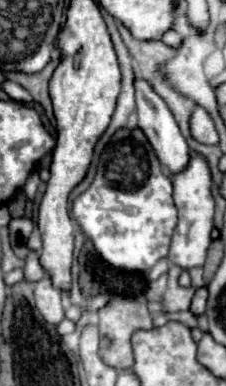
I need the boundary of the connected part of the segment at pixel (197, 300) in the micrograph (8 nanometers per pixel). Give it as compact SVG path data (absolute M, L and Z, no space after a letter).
M199 288L193 296L193 302L191 302L191 312L195 316L201 316L205 312L205 304L207 304L207 288Z

